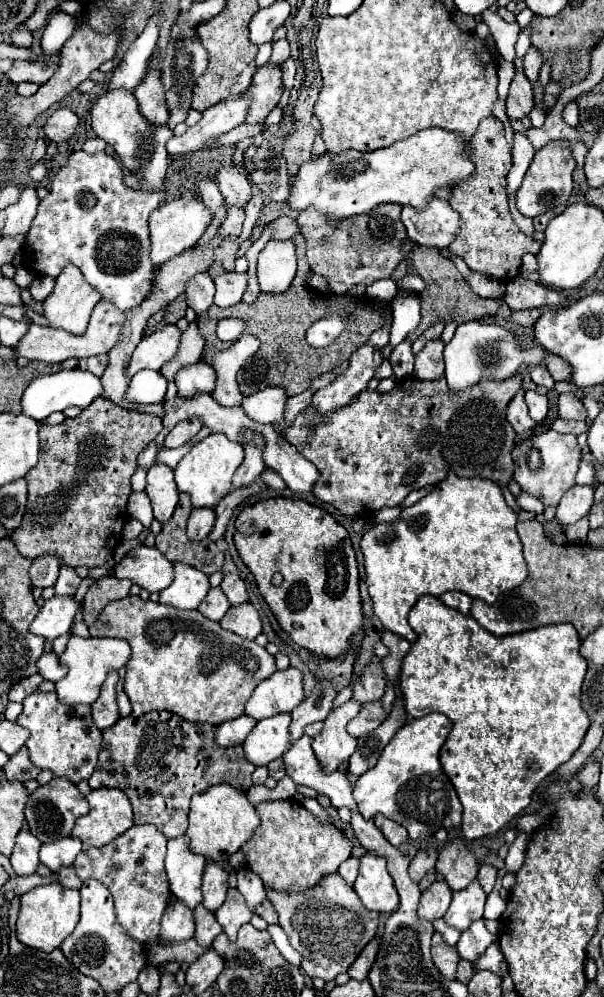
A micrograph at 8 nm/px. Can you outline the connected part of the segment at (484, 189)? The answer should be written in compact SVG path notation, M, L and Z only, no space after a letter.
M497 118L481 120L475 136L469 142L469 160L475 164L473 176L451 186L449 204L459 212L459 232L449 250L465 260L475 270L489 274L501 282L513 280L521 272L521 258L527 252L539 252L541 244L525 236L511 220L507 206L507 172L511 168L511 146L505 138L505 128Z

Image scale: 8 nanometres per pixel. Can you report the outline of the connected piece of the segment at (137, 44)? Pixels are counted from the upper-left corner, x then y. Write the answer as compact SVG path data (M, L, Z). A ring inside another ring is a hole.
M147 24L143 34L139 34L137 40L129 46L123 60L113 70L113 78L109 82L111 90L115 90L115 88L135 90L135 86L143 80L143 74L147 72L147 64L153 54L153 48L155 48L157 30L159 28L155 28L155 24Z

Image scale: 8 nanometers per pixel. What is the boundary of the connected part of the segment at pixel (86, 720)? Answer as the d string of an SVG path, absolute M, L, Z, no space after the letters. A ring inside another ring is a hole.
M55 692L31 694L27 700L23 700L23 714L19 716L17 724L29 730L25 746L29 748L29 760L37 768L51 770L55 776L69 778L73 784L89 780L97 766L97 754L101 746L101 732L91 720L89 706L79 704L77 708L67 708L59 704Z

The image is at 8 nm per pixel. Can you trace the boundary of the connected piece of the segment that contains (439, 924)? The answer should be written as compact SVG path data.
M442 919L435 920L435 922L433 922L433 926L436 931L441 933L444 941L447 944L451 946L455 946L457 944L461 932L459 932L455 928L451 928L450 926L447 926L447 924L445 924L445 922L443 922Z

